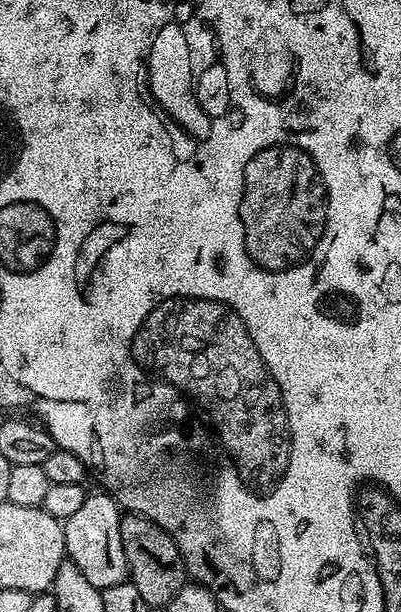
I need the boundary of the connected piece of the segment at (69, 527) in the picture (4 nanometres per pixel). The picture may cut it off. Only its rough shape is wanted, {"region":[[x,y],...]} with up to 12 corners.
{"region":[[87,493],[62,531],[66,556],[98,590],[127,581],[123,515]]}

